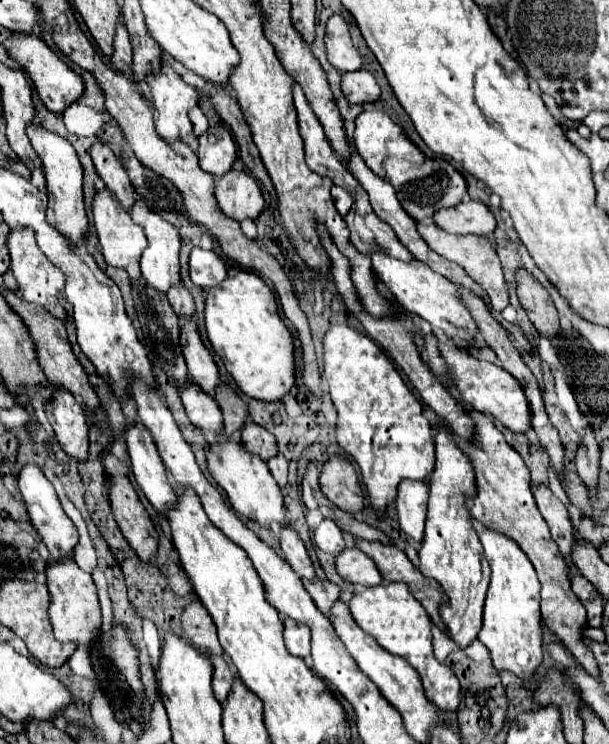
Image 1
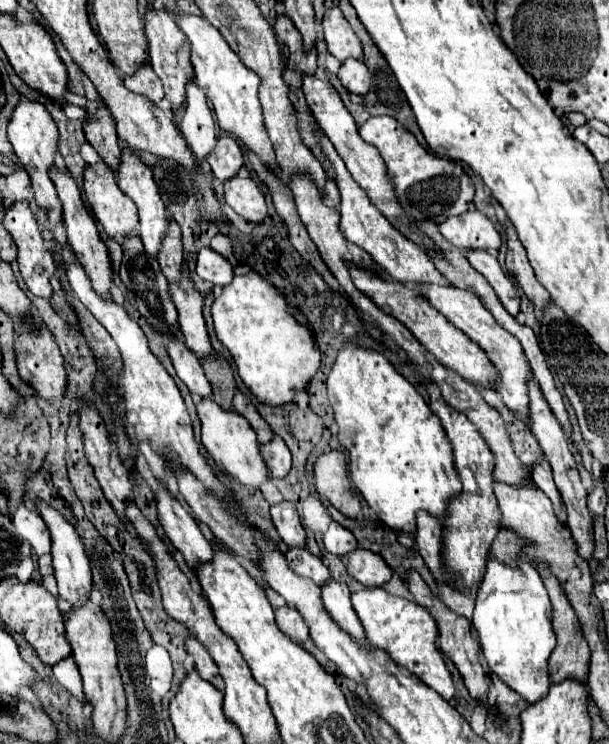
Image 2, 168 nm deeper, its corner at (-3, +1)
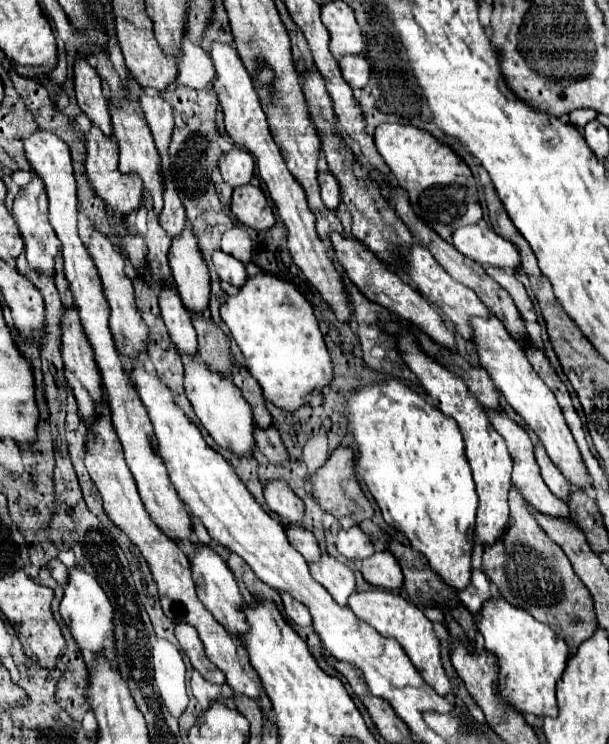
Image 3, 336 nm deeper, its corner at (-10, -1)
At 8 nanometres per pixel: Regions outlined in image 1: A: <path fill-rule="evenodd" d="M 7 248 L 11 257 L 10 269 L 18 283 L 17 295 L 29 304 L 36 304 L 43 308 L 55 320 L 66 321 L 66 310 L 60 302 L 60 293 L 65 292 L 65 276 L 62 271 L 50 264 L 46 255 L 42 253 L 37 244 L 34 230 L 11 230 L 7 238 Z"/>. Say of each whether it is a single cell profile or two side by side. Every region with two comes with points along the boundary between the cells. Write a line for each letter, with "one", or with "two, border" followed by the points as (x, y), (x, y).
A: one

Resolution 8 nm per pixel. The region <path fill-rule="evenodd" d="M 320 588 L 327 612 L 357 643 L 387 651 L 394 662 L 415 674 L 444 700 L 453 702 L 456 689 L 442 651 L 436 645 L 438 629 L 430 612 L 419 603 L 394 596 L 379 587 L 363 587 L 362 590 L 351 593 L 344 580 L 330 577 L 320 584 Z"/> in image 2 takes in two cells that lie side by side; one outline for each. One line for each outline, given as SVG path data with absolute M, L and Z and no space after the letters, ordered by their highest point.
M333 577L325 580L320 584L322 593L322 602L325 609L332 616L337 624L341 625L349 635L361 643L364 647L372 647L366 637L364 628L362 628L359 617L353 610L350 594L347 583L344 580L339 580Z
M363 587L350 594L354 612L359 617L367 641L387 651L390 658L407 668L438 692L444 700L453 702L456 689L442 651L437 647L438 629L435 619L419 603L394 596L383 588Z

